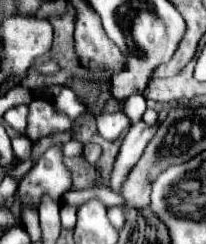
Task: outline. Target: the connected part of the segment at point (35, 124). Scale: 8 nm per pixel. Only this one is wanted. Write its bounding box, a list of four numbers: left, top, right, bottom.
[26,99,72,143]

